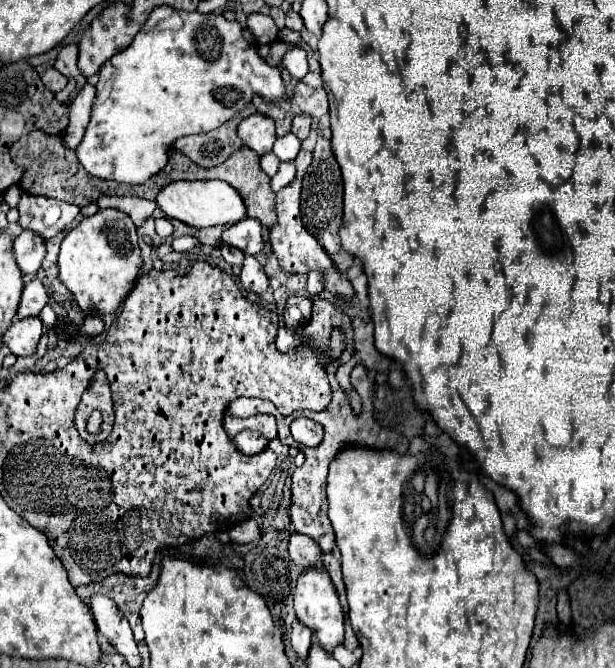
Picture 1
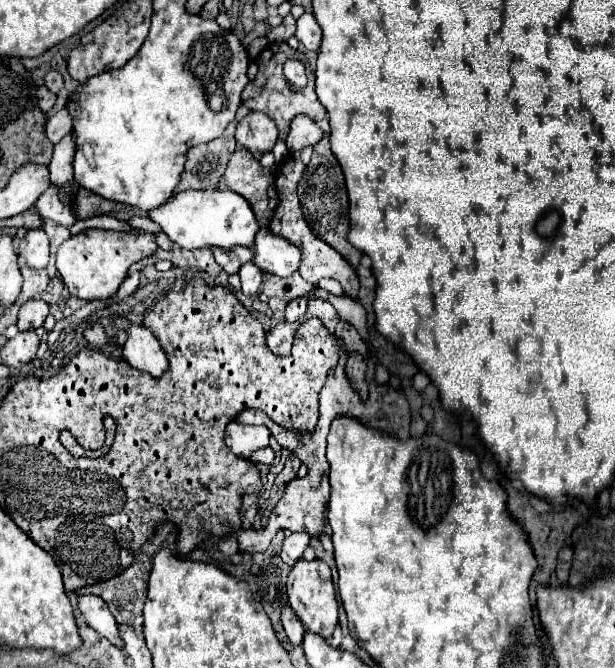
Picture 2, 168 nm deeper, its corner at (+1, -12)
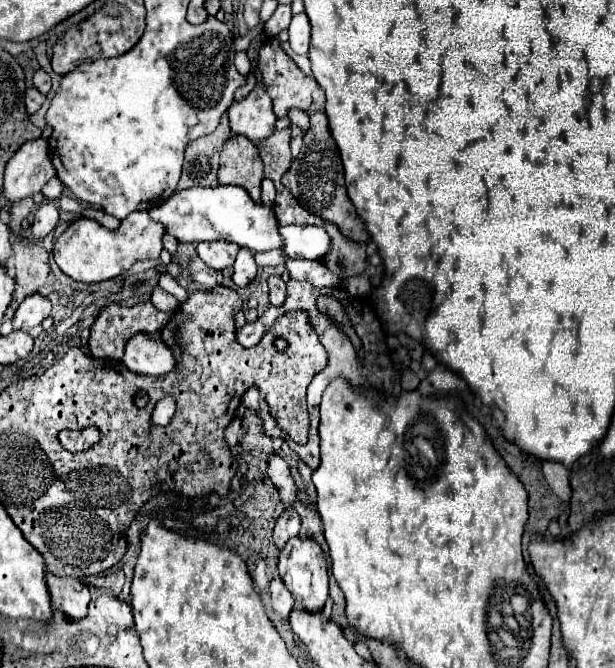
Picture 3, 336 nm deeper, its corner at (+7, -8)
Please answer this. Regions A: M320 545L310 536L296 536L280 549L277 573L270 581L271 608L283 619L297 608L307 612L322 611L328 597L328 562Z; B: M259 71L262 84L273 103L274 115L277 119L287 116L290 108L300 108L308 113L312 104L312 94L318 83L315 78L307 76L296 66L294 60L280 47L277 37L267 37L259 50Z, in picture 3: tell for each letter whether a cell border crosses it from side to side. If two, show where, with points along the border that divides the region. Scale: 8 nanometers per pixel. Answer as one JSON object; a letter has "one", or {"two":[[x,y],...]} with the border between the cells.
{"A":{"two":[[278,572],[283,584],[293,596],[296,607]]},"B":"one"}

